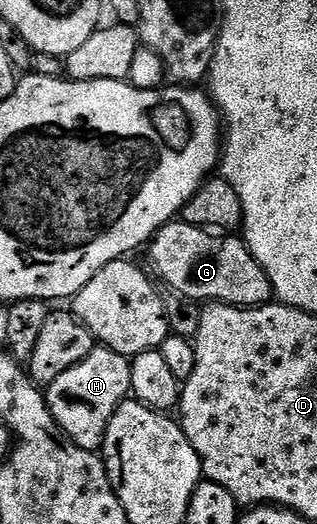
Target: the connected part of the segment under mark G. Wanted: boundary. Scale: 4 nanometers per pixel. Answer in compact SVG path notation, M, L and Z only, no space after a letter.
M181 220L170 222L161 226L148 243L153 273L158 273L170 290L180 292L199 304L222 302L225 306L265 306L274 292L272 284L245 241L234 237L238 236L196 228Z

